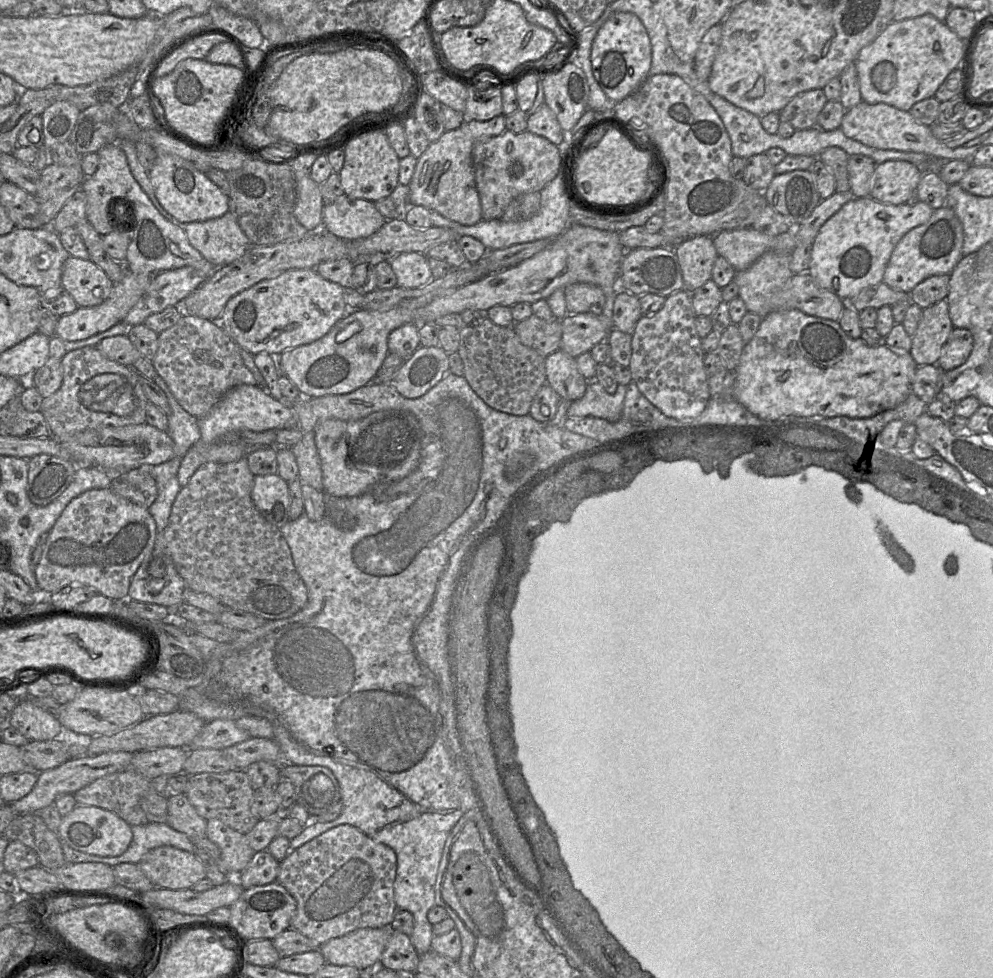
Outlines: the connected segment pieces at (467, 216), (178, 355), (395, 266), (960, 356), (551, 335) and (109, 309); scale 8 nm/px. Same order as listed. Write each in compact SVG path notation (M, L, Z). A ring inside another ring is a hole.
M501 114L488 121L465 120L459 128L445 131L437 141L431 142L418 158L409 183L409 206L424 206L462 225L472 226L481 221L482 209L474 177L472 149L477 140L501 135L506 130L505 117Z
M183 314L174 326L159 333L158 350L152 364L181 406L199 419L205 417L233 387L241 384L257 385L253 373L243 362L241 349L218 321Z
M400 253L390 259L390 264L399 287L417 288L426 285L433 279L428 257L424 253Z
M954 328L945 343L937 365L942 371L950 371L964 364L973 349L973 336L968 329Z
M534 314L529 318L514 322L514 331L520 341L541 356L560 350L562 327L561 320L545 321Z
M125 268L122 279L114 283L110 296L103 303L94 307L78 307L73 313L59 317L56 324L55 336L66 341L84 340L122 322L128 312L145 293L154 275L134 274Z

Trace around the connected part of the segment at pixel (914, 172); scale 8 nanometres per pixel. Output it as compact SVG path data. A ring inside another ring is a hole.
M888 160L875 167L870 196L882 203L906 203L916 191L923 173L913 163Z

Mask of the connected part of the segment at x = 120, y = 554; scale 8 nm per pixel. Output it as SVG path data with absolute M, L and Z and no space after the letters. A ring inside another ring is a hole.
M109 488L90 489L65 507L48 537L35 576L44 595L69 585L85 585L112 600L126 600L130 582L156 544L156 522L148 508L134 504Z

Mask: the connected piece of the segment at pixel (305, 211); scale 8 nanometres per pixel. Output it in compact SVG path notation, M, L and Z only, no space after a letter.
M310 175L296 179L294 216L308 231L317 231L323 223L323 199L318 185Z

